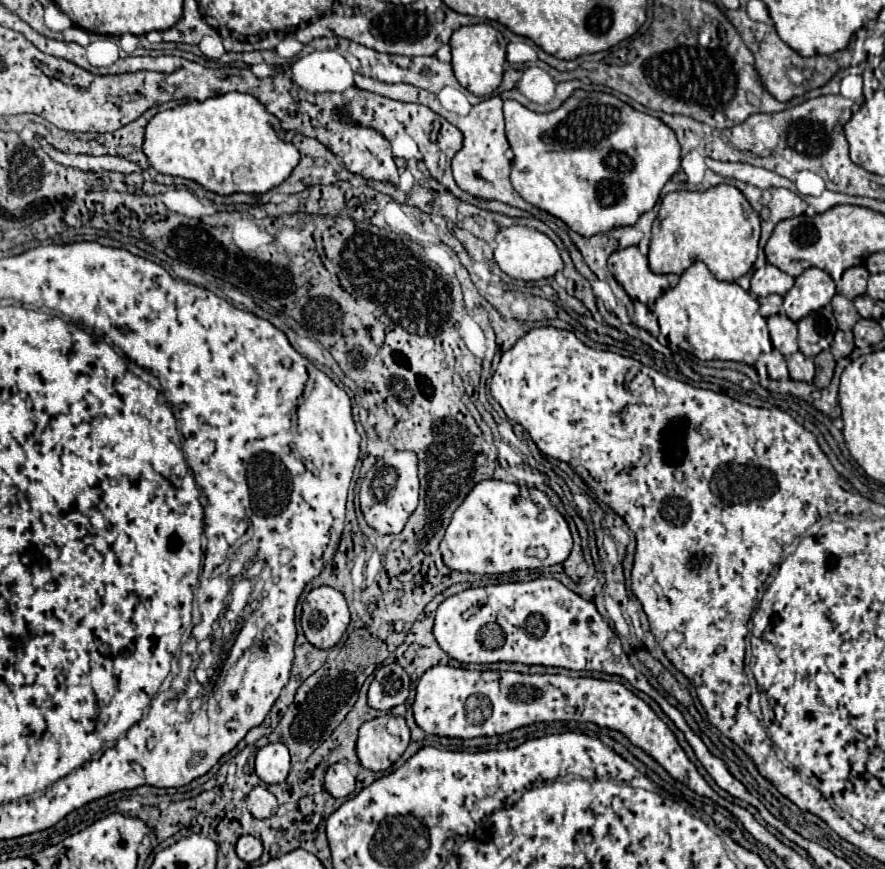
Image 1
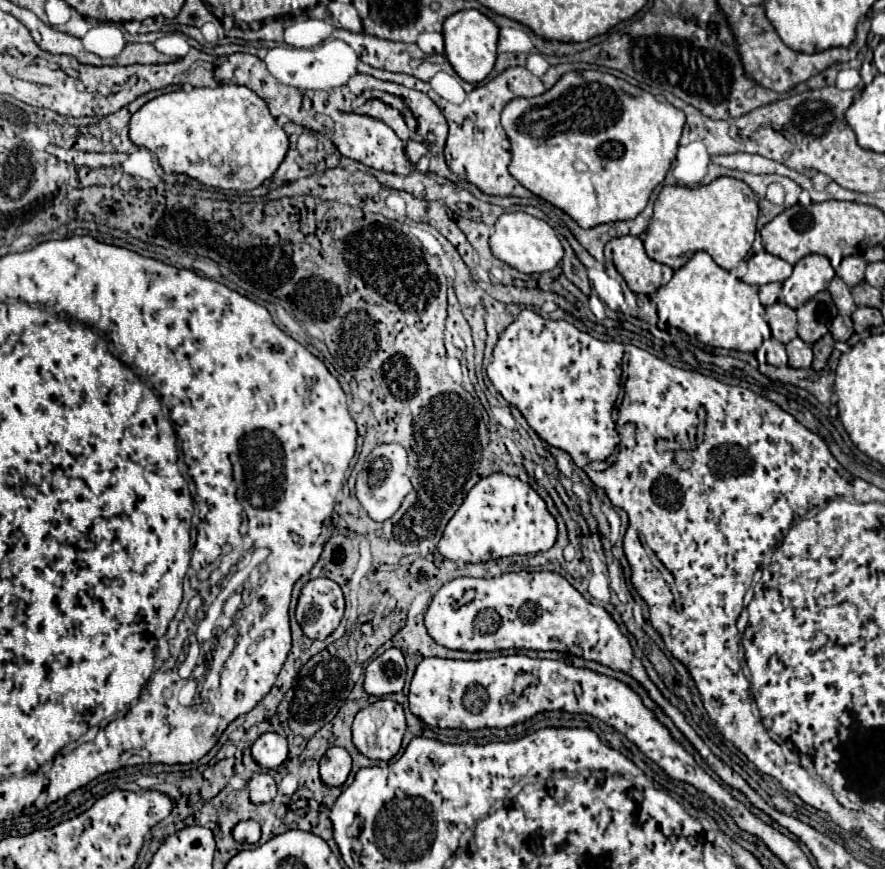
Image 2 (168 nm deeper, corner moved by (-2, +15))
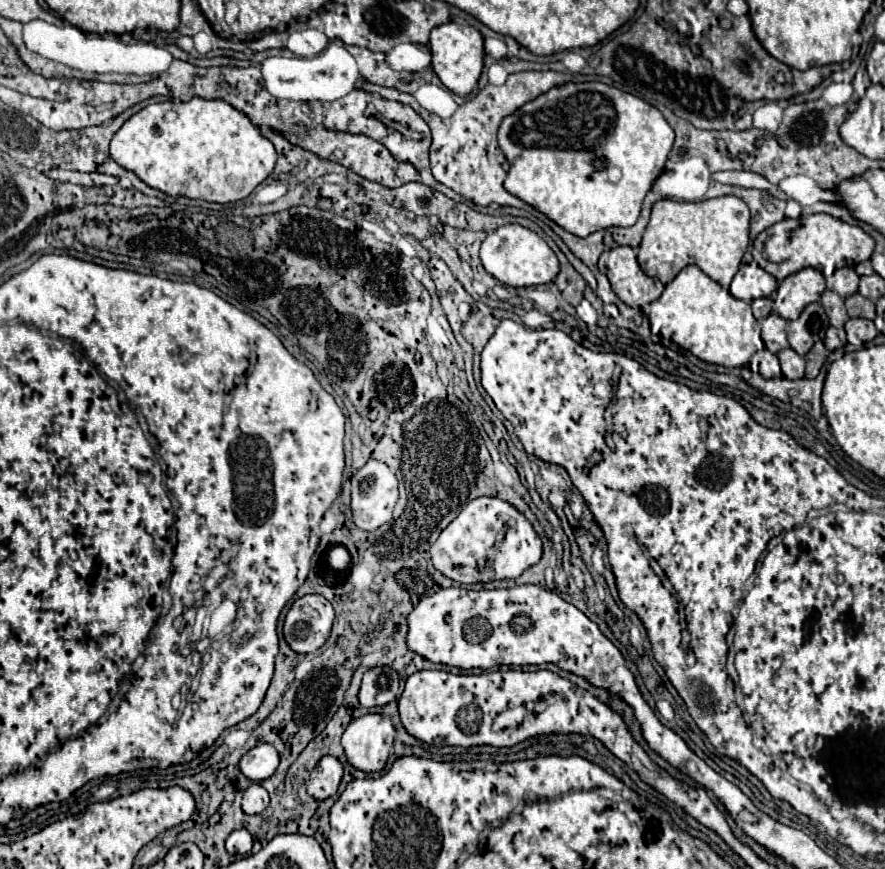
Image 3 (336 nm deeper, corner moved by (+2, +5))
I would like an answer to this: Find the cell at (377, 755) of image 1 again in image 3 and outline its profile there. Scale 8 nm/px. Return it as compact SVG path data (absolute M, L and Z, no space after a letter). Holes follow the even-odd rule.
M368 713L354 719L342 735L342 747L348 763L366 773L382 771L390 757L394 733L396 731L388 715Z

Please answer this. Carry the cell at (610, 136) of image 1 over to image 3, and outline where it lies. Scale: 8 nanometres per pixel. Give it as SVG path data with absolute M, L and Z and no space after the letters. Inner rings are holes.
M600 81L552 87L508 115L498 129L498 145L510 163L506 191L576 237L588 237L606 227L634 225L646 193L664 169L672 143L674 131L656 107Z

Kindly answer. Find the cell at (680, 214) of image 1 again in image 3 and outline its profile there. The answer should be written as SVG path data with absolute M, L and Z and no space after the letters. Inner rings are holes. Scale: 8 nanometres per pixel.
M732 195L694 203L674 199L656 201L652 207L650 223L638 247L638 265L646 275L660 279L664 285L670 283L686 265L696 265L710 279L722 287L728 287L750 243L748 227L748 205Z

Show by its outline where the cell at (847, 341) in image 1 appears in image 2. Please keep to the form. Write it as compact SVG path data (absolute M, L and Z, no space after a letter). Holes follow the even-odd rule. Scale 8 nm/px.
M836 316L829 329L833 339L846 342L853 334L853 322L850 317Z

